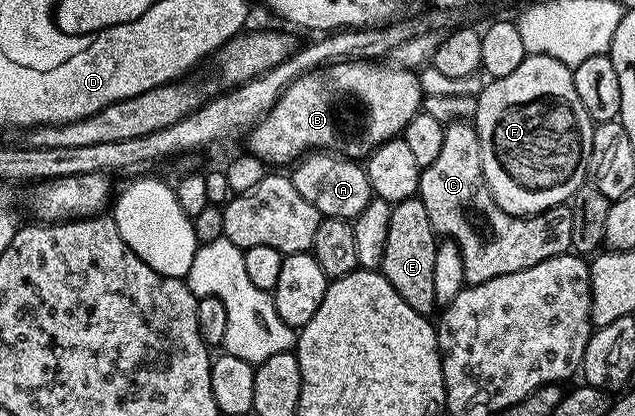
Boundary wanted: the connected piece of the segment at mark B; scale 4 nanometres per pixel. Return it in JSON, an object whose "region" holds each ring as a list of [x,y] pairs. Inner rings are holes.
{"region":[[[377,60],[330,62],[327,66],[309,70],[283,91],[271,112],[267,112],[259,125],[249,131],[248,153],[261,158],[266,164],[293,164],[310,152],[332,152],[354,160],[368,159],[387,140],[398,137],[408,122],[422,109],[423,90],[417,76],[412,70],[382,64]]]}

